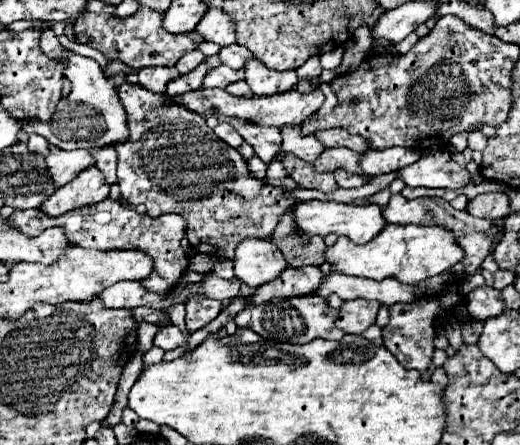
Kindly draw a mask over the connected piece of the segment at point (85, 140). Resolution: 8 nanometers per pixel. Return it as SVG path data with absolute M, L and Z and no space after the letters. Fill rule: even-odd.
M45 30L41 34L39 48L45 56L63 60L67 64L65 76L73 82L73 90L67 98L61 98L49 122L27 122L23 124L23 130L29 134L37 132L51 146L63 148L63 150L75 150L75 148L91 150L91 148L103 148L103 146L127 142L127 114L123 110L123 104L119 102L115 84L109 78L105 78L101 66L91 58L79 56L71 50L61 48L59 38L53 34L53 30Z

